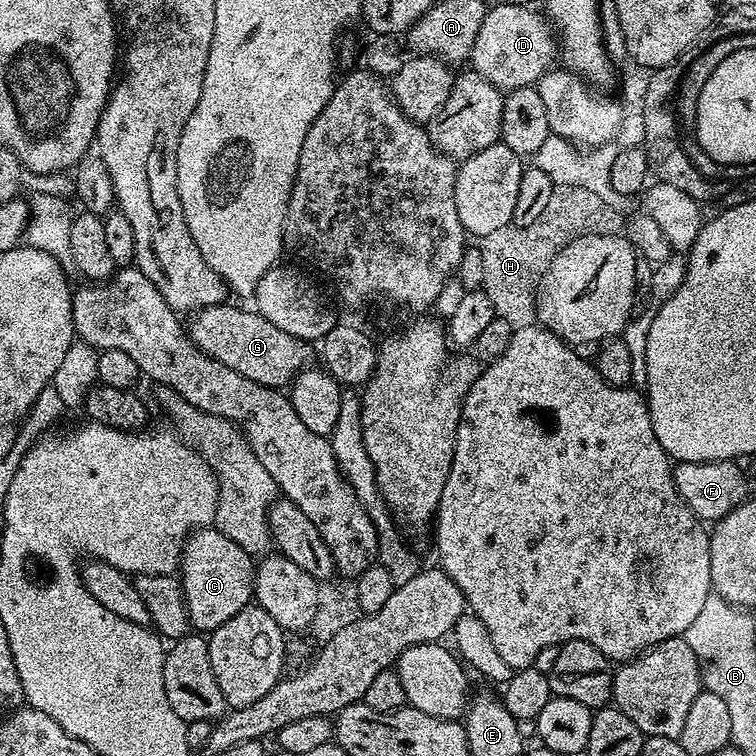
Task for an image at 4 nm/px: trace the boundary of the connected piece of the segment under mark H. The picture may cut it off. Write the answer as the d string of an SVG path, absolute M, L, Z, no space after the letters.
M553 185L549 203L540 217L529 226L508 225L481 237L483 291L490 298L496 316L510 322L513 329L529 327L536 320L538 281L550 263L570 242L590 233L619 235L624 216L615 205L608 204L595 192L584 187Z

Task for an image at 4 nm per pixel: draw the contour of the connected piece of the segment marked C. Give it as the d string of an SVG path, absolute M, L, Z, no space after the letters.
M216 527L197 528L184 542L184 551L180 553L178 579L184 588L184 601L188 607L189 625L197 633L210 634L222 622L230 622L238 610L249 607L253 603L254 593L252 582L255 576L253 557L238 542L230 542L226 534L219 532Z

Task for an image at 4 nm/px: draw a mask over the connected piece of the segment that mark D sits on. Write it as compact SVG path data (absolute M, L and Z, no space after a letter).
M492 4L482 27L478 30L478 38L474 38L474 50L470 57L471 71L482 74L486 82L490 82L501 90L513 88L531 88L548 72L553 71L558 60L558 36L553 25L539 11L527 8L524 4Z

